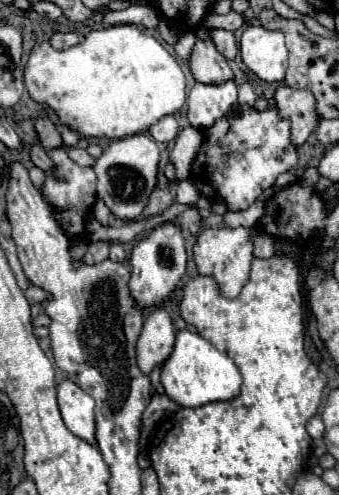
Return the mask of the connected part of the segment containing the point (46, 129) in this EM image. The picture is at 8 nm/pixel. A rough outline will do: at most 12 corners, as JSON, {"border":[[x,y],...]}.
{"border":[[41,116],[35,120],[39,142],[45,150],[63,146],[55,124]]}

